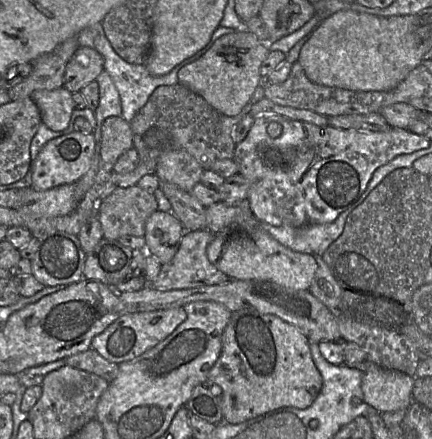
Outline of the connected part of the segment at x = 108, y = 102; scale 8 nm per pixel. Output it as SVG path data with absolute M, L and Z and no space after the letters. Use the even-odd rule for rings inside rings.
M103 71L96 79L99 86L99 105L94 111L96 127L93 129L93 136L97 145L98 167L99 167L99 146L101 143L101 131L104 121L109 117L121 117L122 108L120 96L110 75Z

